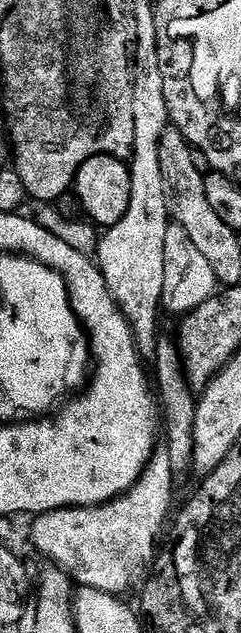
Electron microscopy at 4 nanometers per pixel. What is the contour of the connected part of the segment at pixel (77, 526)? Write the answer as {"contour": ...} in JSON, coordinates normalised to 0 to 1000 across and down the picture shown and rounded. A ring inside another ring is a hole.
{"contour":[[[647,714],[577,760],[506,785],[386,804],[241,804],[149,815],[129,829],[149,870],[266,899],[315,926],[527,940],[510,937],[614,910],[610,897],[643,880],[660,847],[689,829],[697,834],[714,815],[710,733],[705,714]]]}

